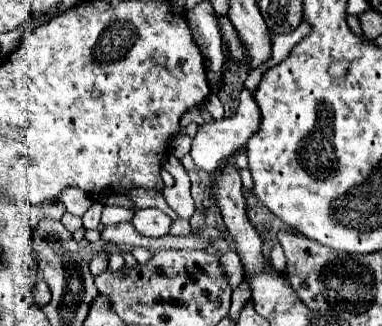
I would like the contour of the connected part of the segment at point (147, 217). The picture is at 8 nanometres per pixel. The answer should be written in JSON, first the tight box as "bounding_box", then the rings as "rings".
{"bounding_box":[133,209,171,237],"rings":[[[141,209],[135,211],[133,225],[145,237],[163,237],[169,233],[171,217],[159,209]]]}

